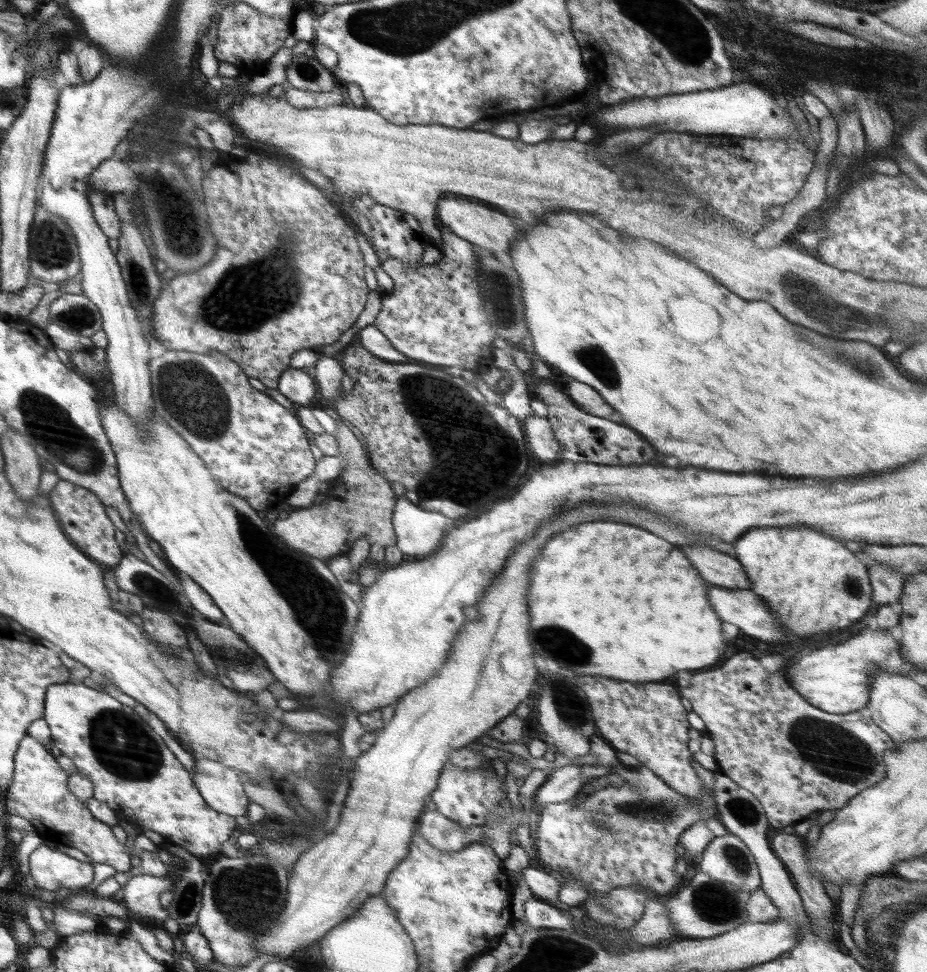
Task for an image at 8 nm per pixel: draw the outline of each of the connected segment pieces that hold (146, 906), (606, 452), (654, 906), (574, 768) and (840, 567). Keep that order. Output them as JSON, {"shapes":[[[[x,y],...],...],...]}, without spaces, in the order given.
{"shapes":[[[[173,857],[175,864],[170,864],[169,874],[162,877],[152,875],[136,875],[123,886],[122,903],[128,909],[130,917],[135,917],[142,923],[169,918],[168,910],[159,901],[162,892],[172,889],[177,878],[186,868],[186,862],[180,857]]],[[[544,381],[536,386],[533,397],[542,400],[548,409],[546,418],[550,421],[554,436],[561,448],[561,457],[574,463],[592,463],[607,466],[632,466],[632,464],[648,464],[656,452],[638,432],[623,423],[616,424],[612,420],[598,418],[586,414],[578,407],[564,390],[564,386]]],[[[647,900],[643,917],[632,928],[629,936],[642,946],[653,947],[662,940],[680,935],[672,925],[667,908],[660,900]]],[[[566,765],[554,768],[551,777],[542,783],[535,794],[533,803],[536,809],[545,804],[566,802],[576,796],[586,783],[581,776],[580,765]]],[[[752,528],[734,542],[736,558],[744,567],[748,579],[752,581],[750,591],[760,596],[772,614],[784,624],[792,634],[804,638],[824,638],[832,632],[849,628],[860,620],[872,606],[873,589],[869,580],[869,570],[860,561],[858,554],[844,547],[840,539],[826,536],[824,532],[812,528]]]]}

